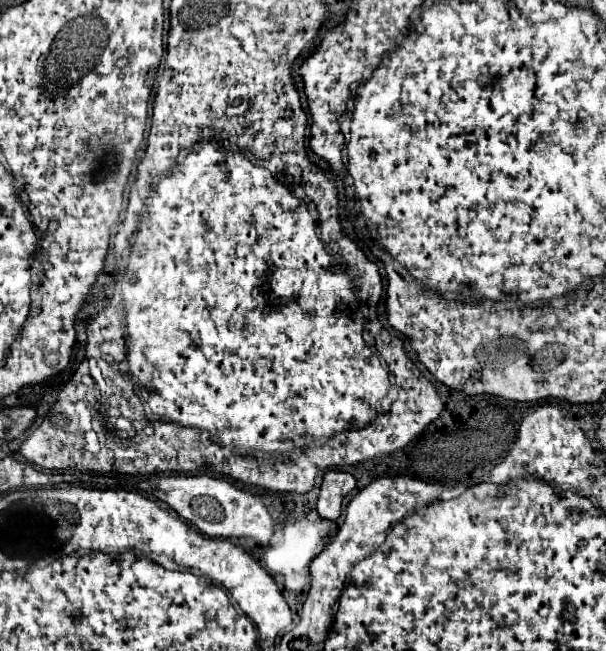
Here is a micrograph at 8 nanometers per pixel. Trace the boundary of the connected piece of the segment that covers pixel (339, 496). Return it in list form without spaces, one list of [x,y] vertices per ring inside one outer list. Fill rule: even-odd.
[[[327,471],[323,477],[319,501],[317,501],[317,511],[321,517],[335,521],[341,515],[341,505],[343,497],[355,487],[355,477],[351,473],[343,471]]]

